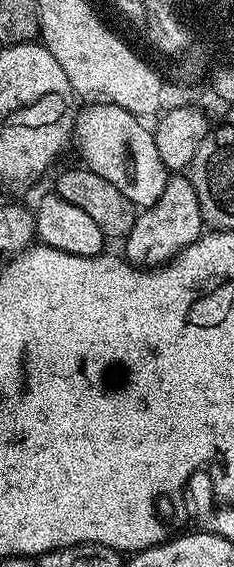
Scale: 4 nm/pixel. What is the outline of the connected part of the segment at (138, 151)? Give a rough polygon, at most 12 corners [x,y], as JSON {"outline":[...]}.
{"outline":[[120,105],[74,115],[72,147],[135,208],[168,172],[153,130]]}

